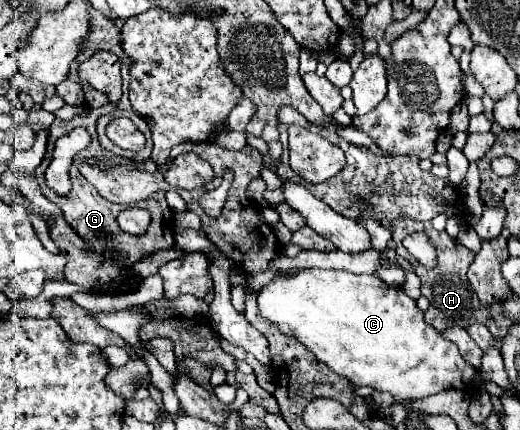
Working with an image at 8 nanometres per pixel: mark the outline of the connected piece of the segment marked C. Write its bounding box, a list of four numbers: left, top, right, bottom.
[258,269,476,401]

